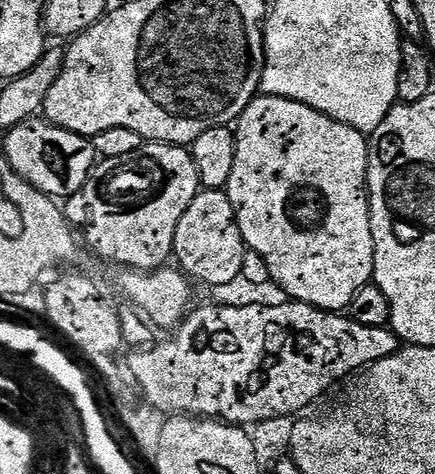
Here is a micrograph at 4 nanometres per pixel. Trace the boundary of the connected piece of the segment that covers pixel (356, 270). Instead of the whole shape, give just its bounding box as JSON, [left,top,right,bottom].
[230,95,378,313]

